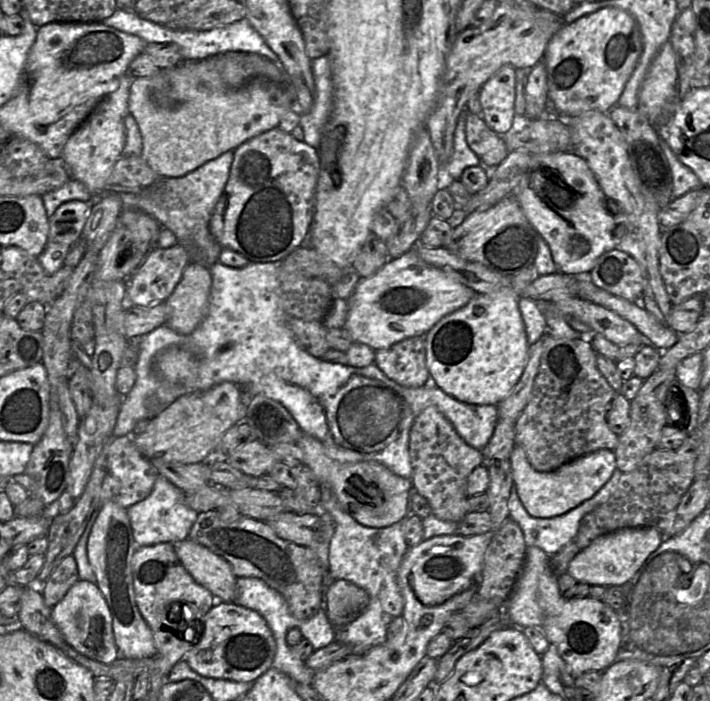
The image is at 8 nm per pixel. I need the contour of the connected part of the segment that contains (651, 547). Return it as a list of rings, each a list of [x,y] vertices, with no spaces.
[[[655,527],[624,528],[596,538],[570,562],[568,573],[578,582],[610,587],[627,583],[664,539]]]

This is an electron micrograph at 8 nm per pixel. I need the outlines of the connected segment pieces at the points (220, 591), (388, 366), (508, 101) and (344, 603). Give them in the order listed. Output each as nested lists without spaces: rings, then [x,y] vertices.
[[[188,538],[173,546],[180,562],[197,583],[219,601],[234,602],[237,577],[225,559]]]
[[[414,336],[375,352],[374,364],[404,387],[421,387],[430,381],[424,336]]]
[[[501,67],[479,90],[482,118],[497,134],[514,129],[516,69]]]
[[[335,580],[324,593],[324,609],[334,627],[355,621],[367,608],[369,595],[347,580]]]

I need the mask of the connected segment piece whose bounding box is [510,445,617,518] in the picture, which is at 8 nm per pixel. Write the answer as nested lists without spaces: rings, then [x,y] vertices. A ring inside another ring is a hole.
[[[515,445],[510,464],[513,482],[527,512],[536,518],[563,515],[593,497],[611,478],[616,470],[613,450],[601,449],[576,458],[551,472],[540,472],[530,464],[524,449]]]

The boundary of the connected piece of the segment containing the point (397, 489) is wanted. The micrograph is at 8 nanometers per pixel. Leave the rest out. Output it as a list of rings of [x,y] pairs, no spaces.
[[[303,434],[296,443],[304,454],[304,465],[310,468],[320,483],[328,484],[334,491],[341,509],[359,524],[371,528],[388,527],[402,520],[408,513],[411,481],[390,471],[386,466],[375,461],[340,463],[327,455],[324,445],[316,438]]]

